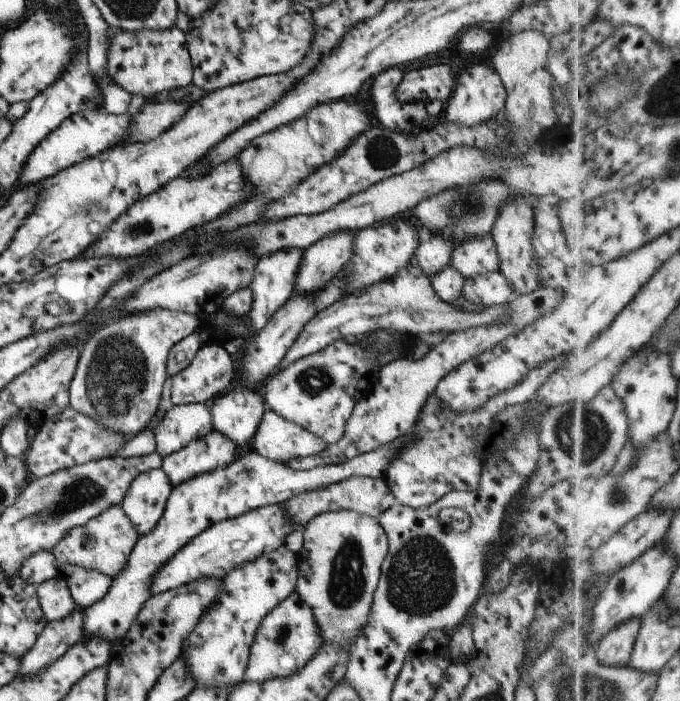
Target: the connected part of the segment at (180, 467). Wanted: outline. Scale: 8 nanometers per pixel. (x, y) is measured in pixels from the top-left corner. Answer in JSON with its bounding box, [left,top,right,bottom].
[161,430,240,486]

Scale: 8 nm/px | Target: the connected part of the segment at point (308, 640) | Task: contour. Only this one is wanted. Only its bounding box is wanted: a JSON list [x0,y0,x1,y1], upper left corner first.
[244,591,323,682]

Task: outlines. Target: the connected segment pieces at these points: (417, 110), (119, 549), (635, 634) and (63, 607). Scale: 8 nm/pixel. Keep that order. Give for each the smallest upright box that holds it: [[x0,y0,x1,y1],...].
[[372,68,428,134],[52,505,139,578],[598,618,642,666],[36,576,77,622]]

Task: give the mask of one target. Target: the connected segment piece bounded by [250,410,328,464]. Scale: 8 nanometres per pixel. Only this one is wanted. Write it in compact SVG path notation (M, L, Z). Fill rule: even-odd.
M268 410L250 440L251 450L272 462L286 464L320 454L328 444L312 431Z

